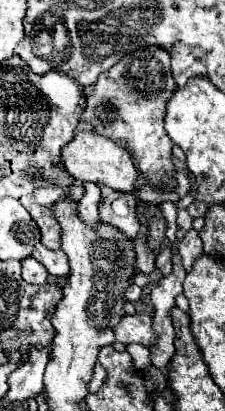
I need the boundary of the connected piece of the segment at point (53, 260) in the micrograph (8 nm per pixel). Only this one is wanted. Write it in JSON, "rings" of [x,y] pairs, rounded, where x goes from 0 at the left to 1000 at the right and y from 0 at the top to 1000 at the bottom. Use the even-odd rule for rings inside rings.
{"rings":[[[160,594],[142,623],[213,657],[222,672],[267,676],[267,672],[293,672],[302,657],[311,657],[302,628],[284,623],[284,613],[267,613],[267,608],[222,608],[222,603],[204,603],[196,594]]]}

